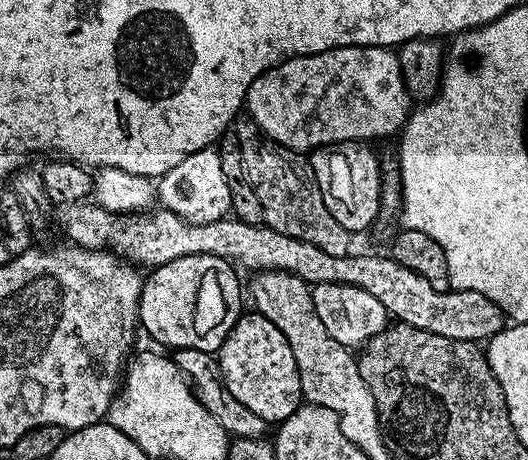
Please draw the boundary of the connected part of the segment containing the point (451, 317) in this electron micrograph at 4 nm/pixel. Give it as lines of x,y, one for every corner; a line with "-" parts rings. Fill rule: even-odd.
78,201
78,202
60,202
53,204
50,209
50,218
51,224
55,227
57,232
60,231
62,234
66,235
69,239
67,239
73,246
77,247
84,247
90,248
92,250
109,250
113,254
119,255
120,258
124,258
130,263
143,267
144,265
146,269
151,269
154,267
161,267
161,265
165,264
167,261
174,261
178,257
184,256
194,256
194,255
210,255
210,256
218,256
222,257
223,259
227,259
229,262
238,264
241,268
242,266
250,269
249,271
257,271
257,270
276,270
276,271
286,271
290,272
292,275
298,276
301,280
309,285
315,285
317,283
342,283
342,284
352,284
358,288
364,288
372,297
377,297
378,301
382,302
382,305
385,309
387,309
388,313
397,321
402,322
404,324
413,325
413,327
418,329
425,329
426,332
430,333
437,333
437,335
442,337
451,337
454,340
470,340
472,342
485,342
491,339
493,336
497,335
501,329
506,325
506,317
499,306
496,303
490,301
485,294
477,293
474,290
458,290
453,291
451,289
437,289
433,286
433,284
426,280
424,277
418,276
418,273
414,273
413,270
406,269
405,266
398,265
396,261
394,261
391,256
385,255
355,255
349,253
347,255
343,255
342,257
333,257
330,253
325,253
322,249
318,249
316,245
310,245
309,242
298,241
297,238
286,237
285,234
278,233
276,230
272,230
266,226
250,226
246,225
245,222
240,221
235,217
225,217
219,219
218,221
214,222
206,222
206,223
192,223
187,222
182,218
179,218
177,214
170,213
169,211
165,211
163,209
158,209
155,211
147,211
147,212
129,212
126,214
125,212
112,212
110,210
106,210
100,204
94,201

